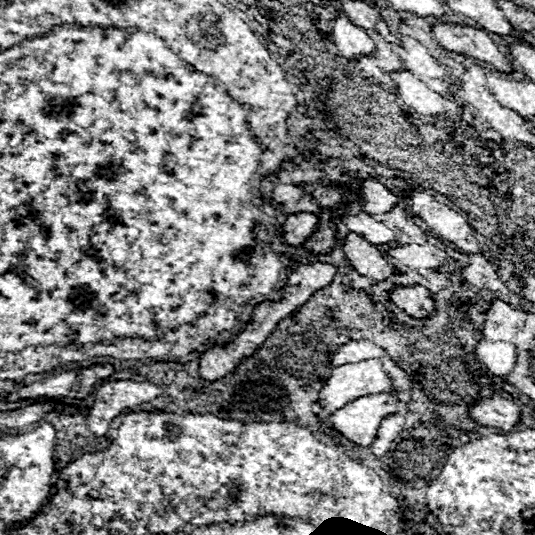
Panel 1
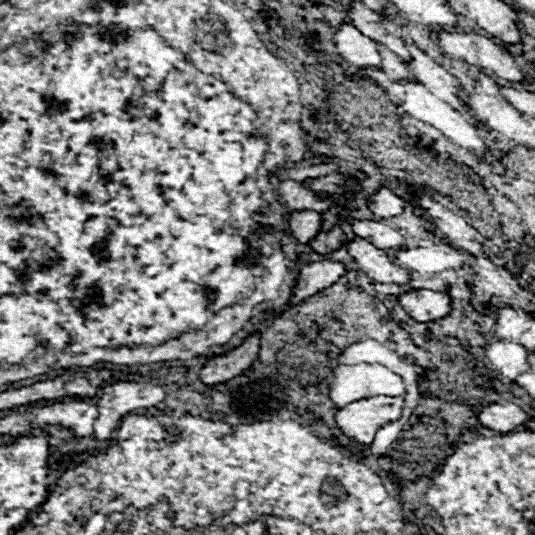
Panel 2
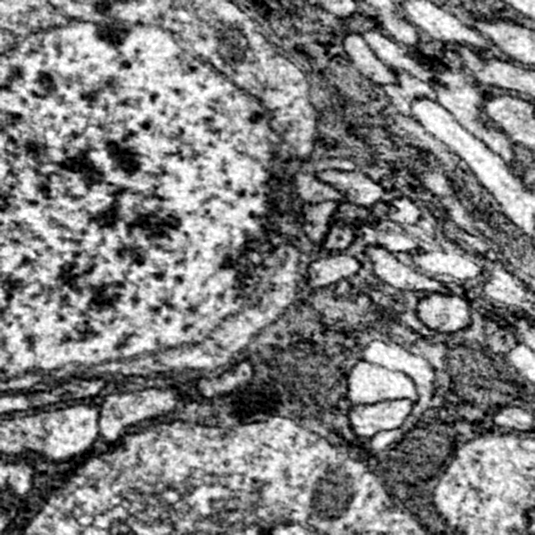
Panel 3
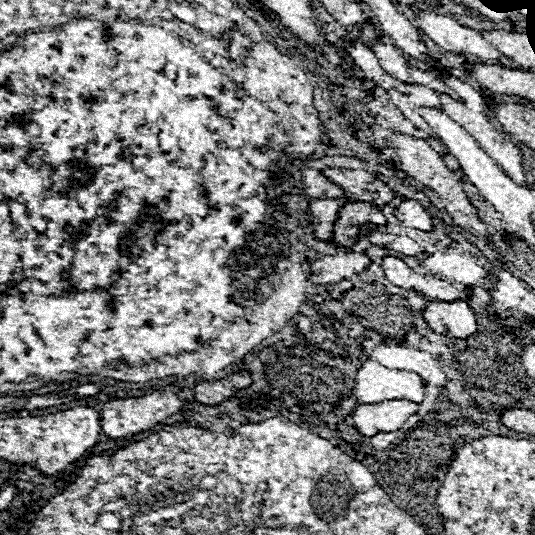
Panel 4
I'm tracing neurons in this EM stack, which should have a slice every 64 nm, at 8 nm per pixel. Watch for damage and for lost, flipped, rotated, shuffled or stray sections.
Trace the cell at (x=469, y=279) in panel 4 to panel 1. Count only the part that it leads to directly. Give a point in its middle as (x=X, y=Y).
(x=418, y=258)

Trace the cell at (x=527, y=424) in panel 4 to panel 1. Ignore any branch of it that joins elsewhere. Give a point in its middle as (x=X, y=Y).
(x=491, y=411)

